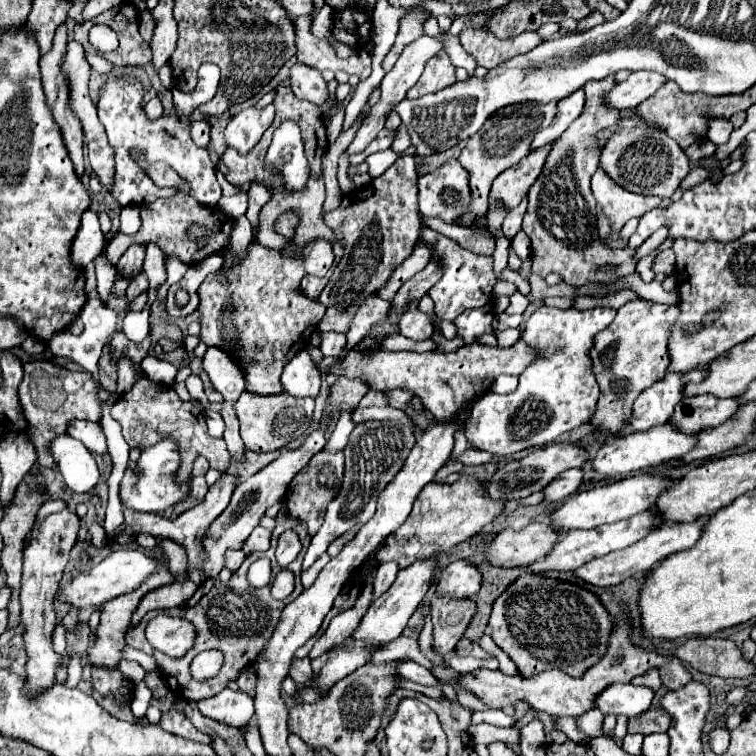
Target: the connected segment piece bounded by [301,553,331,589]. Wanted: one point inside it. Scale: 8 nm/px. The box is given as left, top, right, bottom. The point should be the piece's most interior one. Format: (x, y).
(309, 575)

